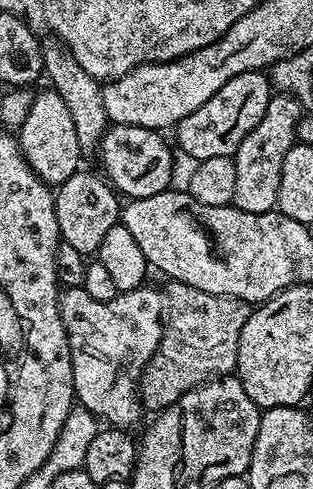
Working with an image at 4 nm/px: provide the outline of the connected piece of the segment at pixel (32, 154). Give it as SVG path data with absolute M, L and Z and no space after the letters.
M54 91L48 93L37 92L32 99L32 106L26 115L26 119L21 123L18 130L18 140L22 155L28 161L28 165L41 179L50 187L59 187L63 181L70 179L80 168L82 154L78 147L78 135L74 135L74 119L70 119L70 111L66 103L62 103L62 95Z

